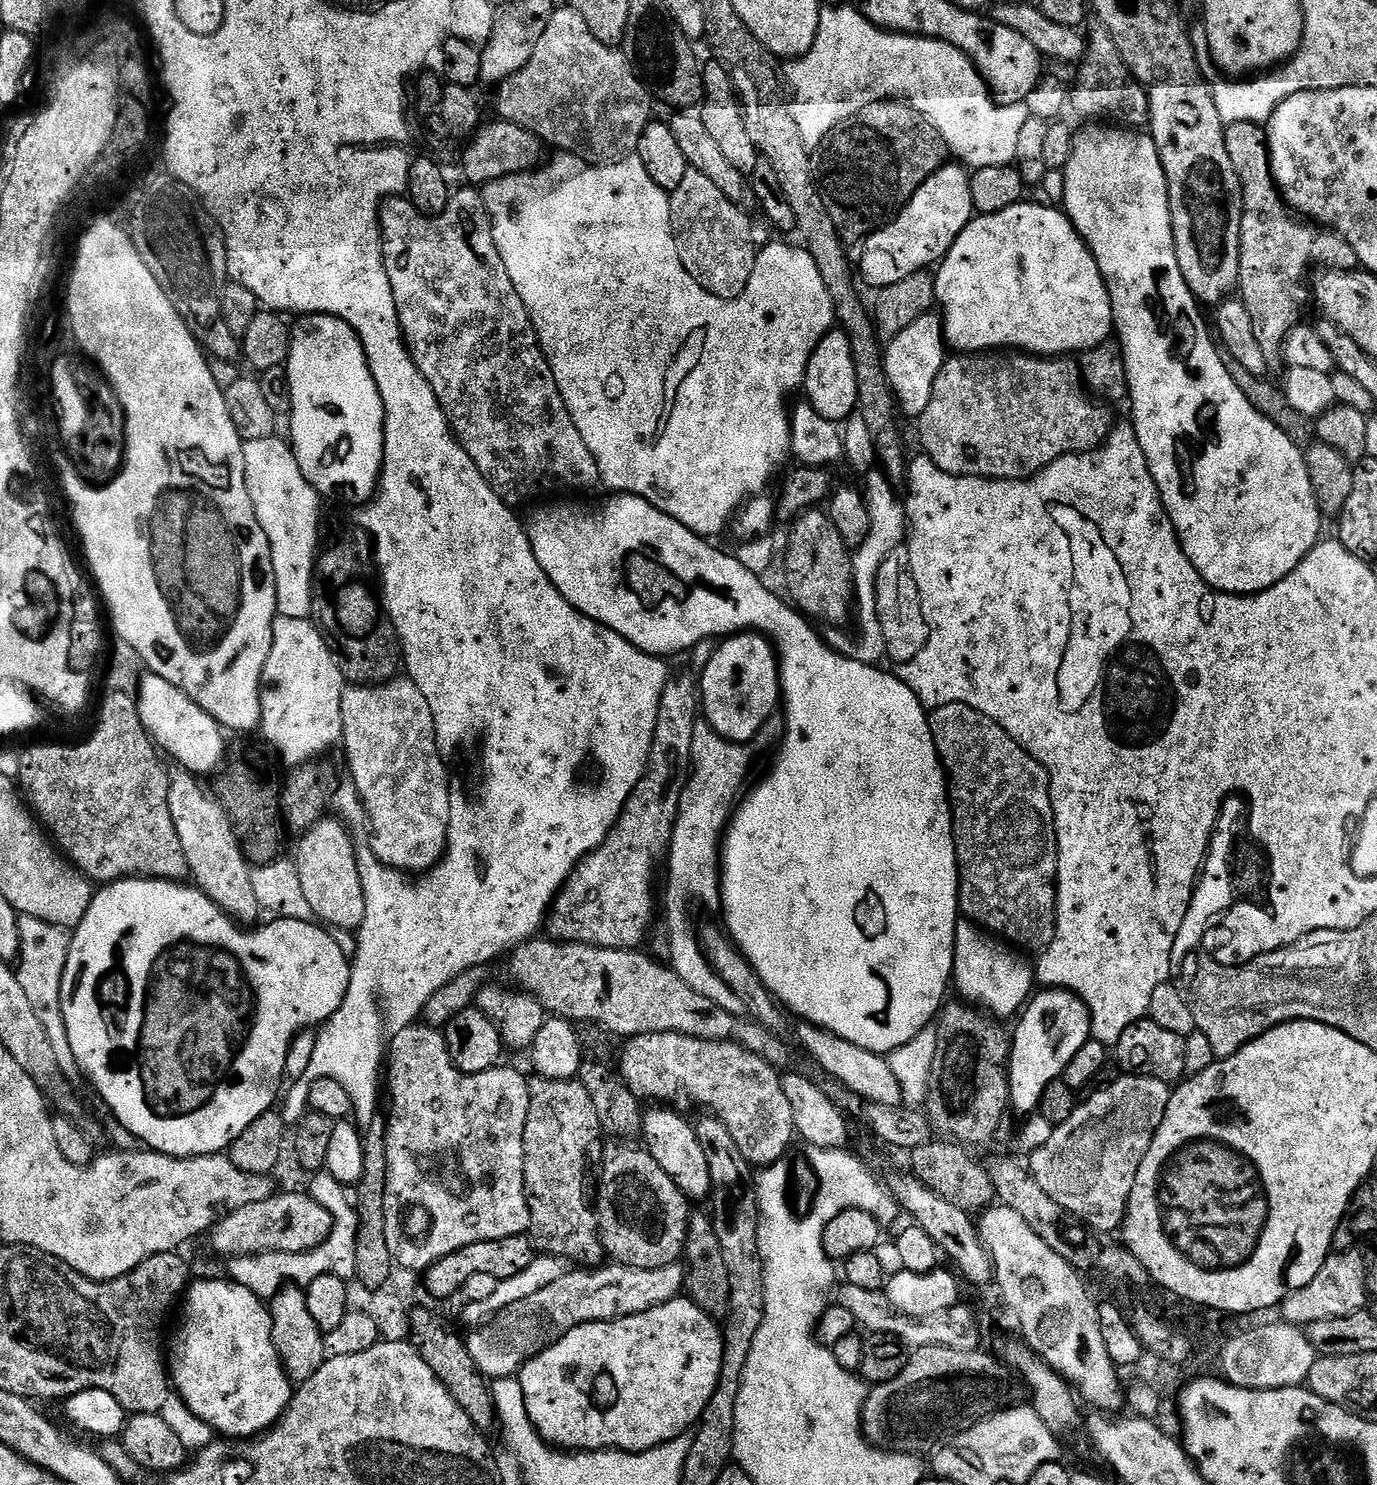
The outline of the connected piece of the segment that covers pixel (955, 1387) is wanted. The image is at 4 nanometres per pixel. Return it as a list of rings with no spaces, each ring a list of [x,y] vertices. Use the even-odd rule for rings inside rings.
[[[942,1346],[915,1349],[909,1355],[905,1369],[893,1381],[873,1387],[865,1395],[862,1427],[868,1443],[885,1452],[905,1452],[924,1458],[995,1412],[1019,1405],[1023,1401],[1020,1399],[1026,1396],[1021,1381],[1011,1368],[997,1357],[996,1360],[987,1356],[984,1350],[967,1352]]]

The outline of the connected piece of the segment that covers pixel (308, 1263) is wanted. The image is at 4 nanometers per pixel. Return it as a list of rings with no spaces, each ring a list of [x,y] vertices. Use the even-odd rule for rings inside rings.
[[[327,1170],[315,1173],[309,1180],[312,1181],[306,1185],[308,1195],[314,1198],[314,1202],[326,1206],[332,1215],[332,1229],[326,1242],[308,1252],[258,1252],[254,1256],[238,1256],[227,1261],[227,1275],[265,1302],[271,1301],[287,1284],[307,1286],[314,1282],[314,1278],[323,1276],[337,1276],[349,1282],[356,1280],[356,1243],[360,1219],[353,1197],[345,1184],[338,1182]]]

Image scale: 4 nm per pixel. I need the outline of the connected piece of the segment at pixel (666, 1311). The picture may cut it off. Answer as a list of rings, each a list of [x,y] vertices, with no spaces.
[[[681,1294],[661,1308],[570,1330],[545,1352],[527,1360],[518,1379],[526,1398],[526,1414],[530,1414],[530,1422],[547,1444],[577,1452],[645,1452],[668,1444],[699,1425],[700,1415],[710,1398],[714,1398],[723,1361],[721,1325]]]

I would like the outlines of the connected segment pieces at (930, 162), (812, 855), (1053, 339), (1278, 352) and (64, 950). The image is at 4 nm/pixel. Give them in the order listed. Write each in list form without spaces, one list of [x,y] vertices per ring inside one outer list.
[[[880,100],[858,110],[821,142],[814,156],[814,175],[841,240],[863,242],[887,226],[922,182],[949,160],[942,134],[918,110],[903,102]]]
[[[612,494],[609,497],[605,504],[552,504],[549,508],[538,509],[526,520],[526,531],[532,543],[534,558],[538,558],[538,566],[546,570],[550,582],[560,591],[562,598],[566,598],[566,602],[651,656],[669,658],[668,656],[676,656],[679,652],[688,652],[695,644],[710,639],[712,632],[739,634],[753,631],[771,639],[780,662],[782,716],[784,712],[784,735],[778,744],[780,753],[777,754],[768,777],[741,799],[732,822],[724,833],[722,911],[724,910],[723,923],[727,935],[748,959],[768,993],[776,997],[793,1017],[800,1016],[796,1018],[803,1023],[825,1028],[838,1038],[846,1038],[846,1042],[854,1042],[854,1046],[862,1046],[862,1050],[887,1054],[898,1046],[906,1046],[910,1038],[917,1036],[937,1019],[948,988],[950,992],[954,934],[956,922],[962,916],[960,871],[956,865],[956,843],[952,833],[952,801],[948,798],[946,773],[928,725],[929,713],[914,690],[910,690],[910,686],[903,684],[891,671],[883,672],[883,667],[863,664],[860,660],[851,660],[848,655],[837,652],[831,643],[823,640],[811,628],[813,625],[809,617],[793,607],[783,595],[775,596],[764,585],[765,581],[750,574],[750,570],[746,570],[746,566],[742,566],[742,562],[738,562],[731,551],[723,552],[722,549],[715,548],[712,545],[715,543],[691,532],[689,528],[682,526],[682,522],[670,518],[670,514],[658,510],[642,498],[627,494]]]
[[[1039,202],[1040,204],[1028,203],[1015,204],[998,214],[977,215],[962,230],[962,234],[958,234],[954,246],[950,246],[950,250],[935,269],[936,304],[942,313],[944,339],[949,349],[960,354],[988,354],[993,350],[1015,350],[1045,358],[1064,358],[1069,354],[1089,352],[1094,346],[1098,346],[1103,340],[1107,340],[1113,335],[1112,293],[1108,291],[1106,282],[1102,278],[1102,270],[1098,268],[1094,254],[1088,249],[1086,242],[1070,222],[1067,212],[1044,202]]]
[[[1234,122],[1224,125],[1226,154],[1234,162],[1234,170],[1242,186],[1242,234],[1240,235],[1239,299],[1244,301],[1254,325],[1254,335],[1262,354],[1269,362],[1281,359],[1284,339],[1290,330],[1305,319],[1304,307],[1310,304],[1310,292],[1304,289],[1304,279],[1315,264],[1334,272],[1355,272],[1360,268],[1354,246],[1334,231],[1297,218],[1284,202],[1276,179],[1272,176],[1268,134],[1254,122]]]
[[[20,917],[20,959],[14,971],[18,982],[22,982],[22,991],[26,994],[34,1014],[46,1029],[50,1037],[50,1047],[58,1058],[61,1073],[67,1077],[72,1072],[74,1050],[70,1050],[70,1038],[66,1034],[66,1018],[62,1018],[62,974],[66,970],[68,951],[72,945],[72,932],[38,918]]]

